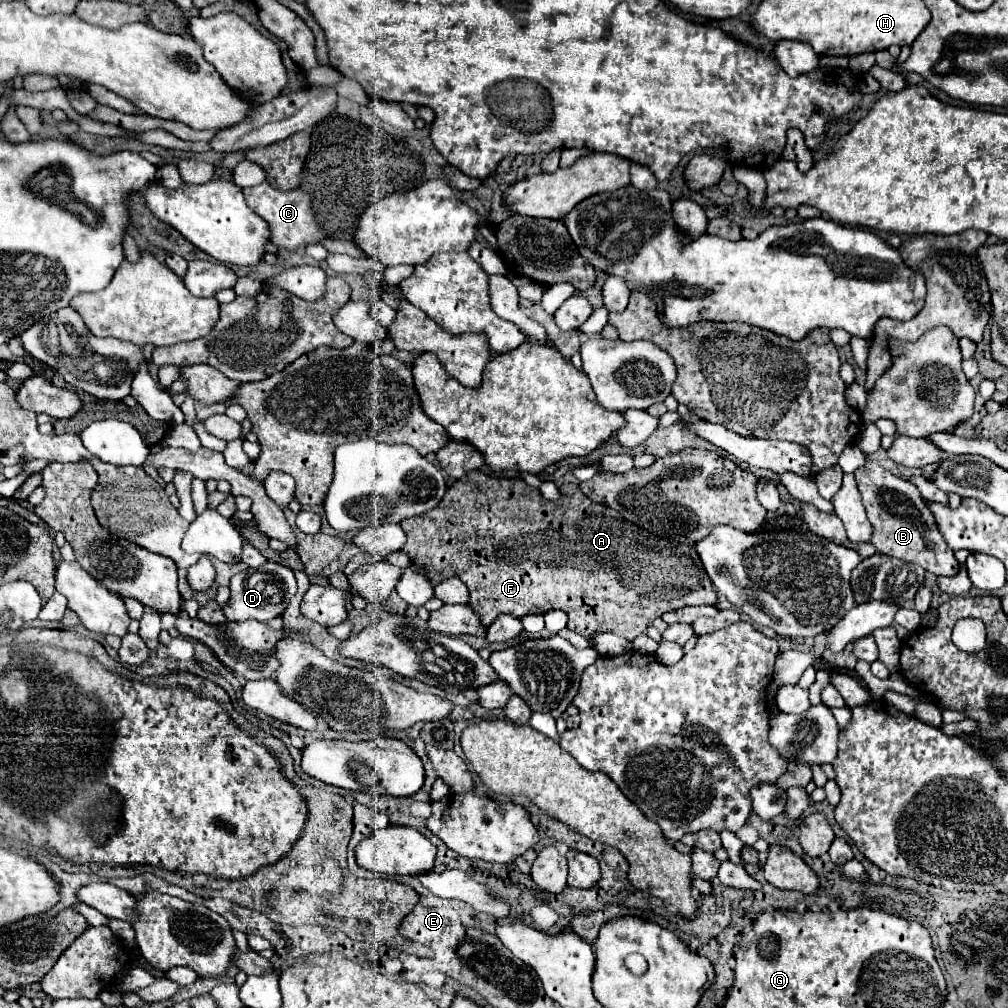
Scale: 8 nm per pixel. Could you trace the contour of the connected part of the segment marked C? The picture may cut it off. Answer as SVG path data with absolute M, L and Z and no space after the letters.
M262 181L260 185L248 187L244 189L244 197L250 209L254 209L256 213L260 213L262 219L268 221L270 225L270 241L278 251L296 251L298 247L306 247L312 243L320 243L322 239L326 239L326 233L320 229L320 225L314 219L314 211L312 211L312 197L302 189L290 189L290 191L282 191L272 187L268 181Z

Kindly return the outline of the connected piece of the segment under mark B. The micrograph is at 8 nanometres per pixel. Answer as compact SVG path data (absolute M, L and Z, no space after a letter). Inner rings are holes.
M866 455L866 465L856 469L854 475L856 475L858 491L862 497L862 505L874 527L874 535L872 535L870 543L878 549L878 553L898 557L908 563L916 563L934 575L952 577L958 573L958 561L954 559L954 551L948 549L946 541L942 539L942 535L936 529L932 513L928 511L924 499L920 497L920 491L910 481L896 477L890 471L882 469L870 455ZM904 503L910 503L914 513L908 513L908 515L896 513L896 507L904 505Z

